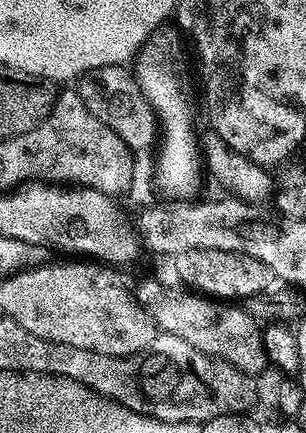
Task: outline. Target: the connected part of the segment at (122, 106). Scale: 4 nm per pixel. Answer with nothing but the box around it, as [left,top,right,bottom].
[76,65,160,153]

